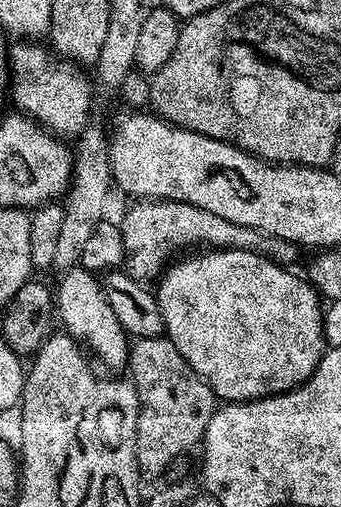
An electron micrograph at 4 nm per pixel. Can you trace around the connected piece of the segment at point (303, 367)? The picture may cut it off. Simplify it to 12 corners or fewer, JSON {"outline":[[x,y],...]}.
{"outline":[[203,249],[159,276],[166,338],[216,400],[299,387],[325,307],[302,274]]}

